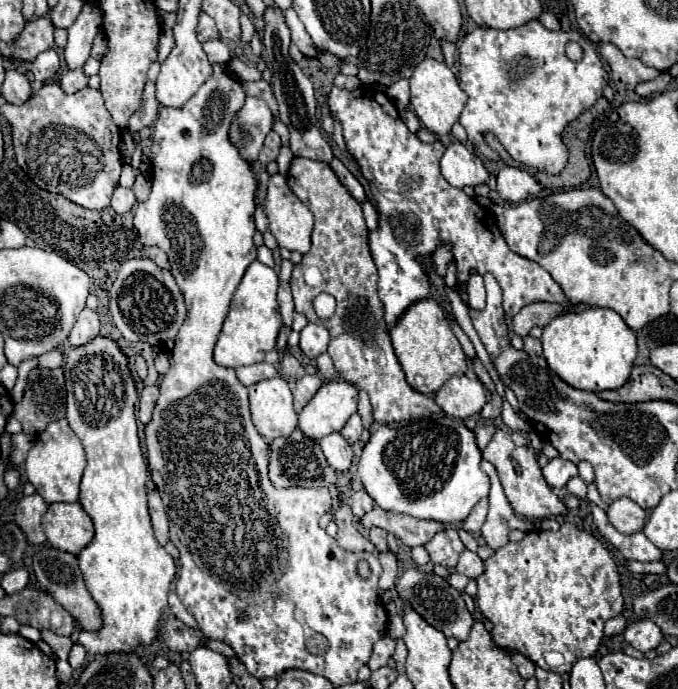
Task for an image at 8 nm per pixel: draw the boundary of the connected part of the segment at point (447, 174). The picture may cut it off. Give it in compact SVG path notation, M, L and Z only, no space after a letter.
M460 141L448 145L444 157L440 159L442 175L452 187L476 187L480 183L490 181L490 173L484 167L482 159L478 159L472 151L468 151Z

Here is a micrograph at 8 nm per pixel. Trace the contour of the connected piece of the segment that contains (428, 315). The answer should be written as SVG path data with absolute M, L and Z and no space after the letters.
M434 299L412 303L390 329L390 339L402 371L406 373L406 381L412 389L424 395L436 393L452 375L462 375L468 369L468 359L450 327L450 321Z

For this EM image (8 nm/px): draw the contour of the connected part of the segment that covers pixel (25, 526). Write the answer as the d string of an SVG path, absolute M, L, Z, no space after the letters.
M38 493L32 497L24 497L16 505L16 523L24 531L30 545L46 543L46 535L40 525L40 519L46 513L46 509L48 509L48 505L44 503L44 499L40 499Z

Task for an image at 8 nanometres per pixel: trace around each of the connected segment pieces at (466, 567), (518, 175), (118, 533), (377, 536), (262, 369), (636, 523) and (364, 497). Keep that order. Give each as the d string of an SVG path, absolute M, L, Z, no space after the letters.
M464 549L464 551L460 553L460 561L458 561L458 565L456 565L456 571L462 573L462 575L466 575L466 577L470 577L470 579L472 579L472 577L478 579L478 577L484 573L484 561L482 561L476 553Z
M508 165L500 169L496 181L498 181L496 189L498 195L508 203L522 203L526 199L536 197L542 191L542 185L532 175Z
M94 337L88 345L72 347L64 361L66 379L66 419L86 451L86 469L80 483L80 505L92 517L96 535L78 555L86 587L102 609L102 629L98 633L82 631L78 643L94 655L112 651L138 651L156 639L156 627L168 607L168 589L176 575L176 561L156 541L148 513L148 465L142 455L134 407L138 401L136 381L128 367L128 357L110 337Z
M378 527L370 529L370 531L368 531L368 539L370 539L370 543L372 543L380 553L388 551L388 545L386 545L386 531L384 531L384 529L378 529Z
M256 363L256 365L248 365L248 367L236 367L236 375L238 375L238 381L246 387L258 383L258 381L264 381L264 379L272 379L272 377L278 377L280 373L276 371L274 365L268 365L268 363Z
M620 497L620 499L612 501L606 509L606 515L608 515L608 521L618 531L628 533L628 535L640 531L646 521L646 511L628 497Z
M362 489L362 491L358 491L358 493L352 495L350 507L352 507L352 513L354 513L354 515L362 517L364 513L368 513L368 511L374 507L374 501L372 501L372 497Z

